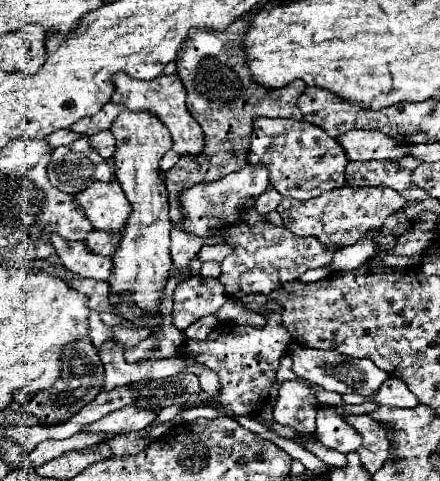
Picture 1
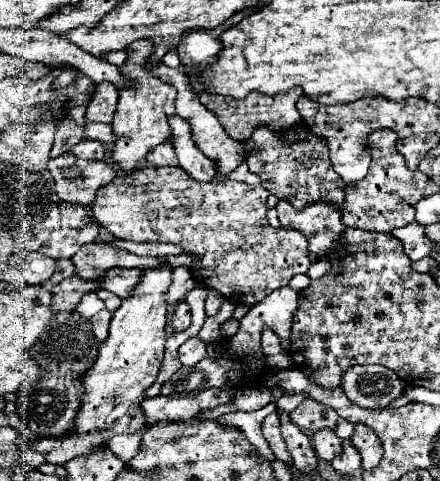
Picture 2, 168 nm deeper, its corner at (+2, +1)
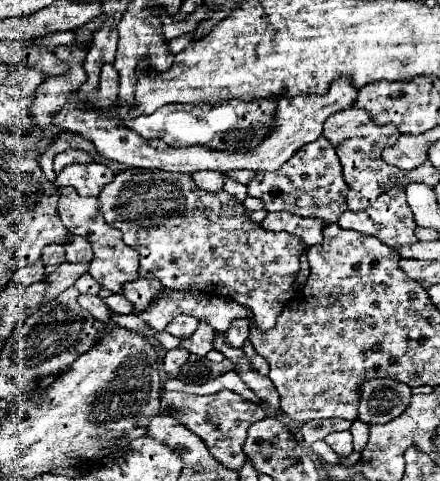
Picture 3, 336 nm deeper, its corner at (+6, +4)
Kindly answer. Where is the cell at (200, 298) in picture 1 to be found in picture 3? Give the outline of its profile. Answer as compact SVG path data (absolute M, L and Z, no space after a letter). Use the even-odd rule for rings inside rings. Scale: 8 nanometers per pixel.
M178 315L172 319L172 323L168 323L166 331L174 337L190 337L198 327L198 319L190 317L190 315Z

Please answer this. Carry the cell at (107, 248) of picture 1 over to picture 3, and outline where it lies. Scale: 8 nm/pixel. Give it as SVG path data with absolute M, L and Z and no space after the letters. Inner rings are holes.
M62 263L54 273L46 275L46 283L50 287L44 293L44 301L56 299L62 291L66 291L70 285L74 285L76 279L80 275L84 275L86 271L88 271L88 265L84 265L84 263Z

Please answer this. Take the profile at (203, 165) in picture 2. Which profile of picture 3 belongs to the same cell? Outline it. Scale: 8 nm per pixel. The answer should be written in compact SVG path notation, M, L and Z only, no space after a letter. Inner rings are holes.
M198 171L192 175L196 185L208 193L218 193L224 189L224 175L214 171Z

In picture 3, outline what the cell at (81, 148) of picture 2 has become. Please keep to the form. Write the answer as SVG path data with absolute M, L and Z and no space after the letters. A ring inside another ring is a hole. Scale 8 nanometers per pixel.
M68 149L54 157L54 173L60 173L70 163L90 163L90 161L92 161L92 157L88 153L78 151L78 149Z

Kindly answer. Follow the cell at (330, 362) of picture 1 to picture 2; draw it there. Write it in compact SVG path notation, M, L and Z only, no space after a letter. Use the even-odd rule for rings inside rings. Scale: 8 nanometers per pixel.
M360 366L346 370L342 376L342 390L362 408L386 408L404 390L404 382L384 366Z

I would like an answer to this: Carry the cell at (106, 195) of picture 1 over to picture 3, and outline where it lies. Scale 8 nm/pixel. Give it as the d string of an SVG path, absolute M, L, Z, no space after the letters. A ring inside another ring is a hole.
M126 169L122 173L118 173L114 177L114 181L110 185L106 185L100 193L100 211L104 215L104 219L118 231L122 231L122 237L126 241L128 247L136 249L140 253L140 269L138 273L142 277L148 277L148 273L152 273L166 289L172 289L172 291L200 291L200 293L206 293L208 297L222 297L222 299L230 299L230 301L238 301L246 307L250 307L254 311L254 317L258 319L258 327L260 331L268 331L274 327L276 323L276 315L284 309L284 305L292 299L294 295L294 279L296 279L296 273L300 269L300 255L304 251L304 245L302 241L298 241L298 237L290 235L290 233L272 233L272 231L264 231L258 223L250 221L244 211L246 207L242 203L236 203L226 191L220 191L220 193L204 193L202 189L198 189L198 185L194 185L194 179L186 173L168 173L168 171L158 171L158 169Z

